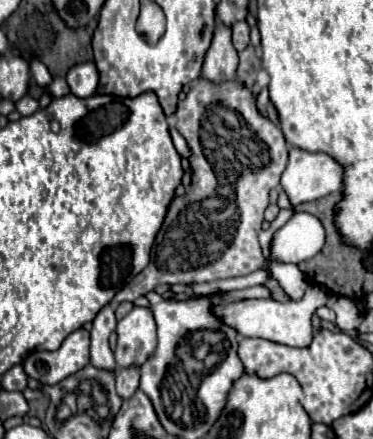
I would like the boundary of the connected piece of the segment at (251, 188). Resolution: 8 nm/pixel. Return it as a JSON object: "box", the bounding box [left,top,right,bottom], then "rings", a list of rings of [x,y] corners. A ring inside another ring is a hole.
{"box":[91,79,287,369],"rings":[[[199,79],[187,97],[179,101],[175,115],[177,131],[191,149],[191,185],[185,189],[183,197],[171,201],[151,249],[149,265],[93,319],[91,365],[99,369],[117,369],[107,339],[117,327],[115,307],[121,301],[135,301],[161,283],[205,283],[247,275],[263,267],[263,253],[257,237],[263,223],[263,211],[269,205],[269,191],[279,185],[287,167],[283,131],[259,113],[255,95],[237,81],[215,85],[207,79]]]}

